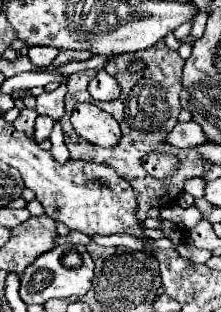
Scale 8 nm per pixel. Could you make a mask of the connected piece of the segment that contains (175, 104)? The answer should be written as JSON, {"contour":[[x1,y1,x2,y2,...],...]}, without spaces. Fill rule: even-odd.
{"contour":[[157,44,153,48,145,50,147,56,143,56,147,60,147,70,131,74,127,68,131,64,131,60,137,60,137,56,133,54,121,54,111,58,105,64,105,70,117,80,119,88,121,88,121,96,113,102,97,102,91,98,91,94,87,92,87,84,89,80,95,78,97,70,85,70,85,72,77,72,69,76,67,82,67,96,65,96,65,116,61,118,61,128,65,134,65,144,69,148,69,158,71,160,83,160,83,162,99,162,99,164,107,164,111,168,115,168,115,172,127,180,131,184,131,188,135,190,135,198,137,198,137,218,139,222,145,220,145,214,149,208,157,206,169,206,173,204,179,194,183,192,183,182,187,178,193,176,201,176,203,174,203,160,199,158,197,150,171,150,169,144,165,142,165,136,173,130,173,126,177,124,177,116,181,112,181,102,179,102,179,92,181,92,181,72,183,72,183,58,179,58,179,54,175,50,165,48,163,44],[75,102,89,102,99,106,101,110,107,110,121,126,121,140,117,142,117,146,113,148,99,148,99,146,91,146,87,140,81,140,77,136,77,132,69,124,71,118,71,110,75,108],[149,152,169,152,173,156,177,156,179,160,179,168,181,168,181,178,153,178,151,174,147,174,141,166,141,158]]}

